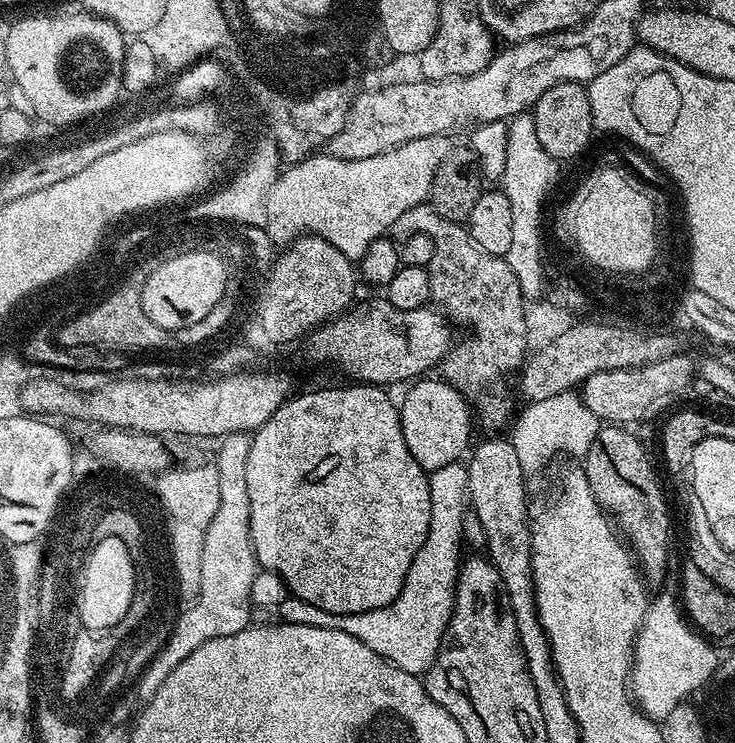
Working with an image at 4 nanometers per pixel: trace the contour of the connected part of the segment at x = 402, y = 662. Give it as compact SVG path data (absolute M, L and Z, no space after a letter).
M457 462L428 473L430 530L426 542L422 542L418 554L414 554L406 582L394 602L362 614L330 614L330 610L310 606L310 602L302 602L302 598L289 594L280 604L279 619L285 624L342 630L358 638L358 642L366 642L374 654L423 677L434 662L448 619L452 616L454 589L462 563L460 544L464 540L464 518L469 507L467 472L467 463Z

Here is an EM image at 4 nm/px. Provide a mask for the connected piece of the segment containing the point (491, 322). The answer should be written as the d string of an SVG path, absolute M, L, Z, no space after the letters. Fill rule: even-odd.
M425 202L406 209L402 214L398 214L393 224L396 226L396 235L392 240L398 236L403 236L404 239L410 238L410 234L421 232L430 234L430 238L434 238L434 246L438 250L444 251L445 248L446 251L452 252L456 248L456 316L462 323L472 327L472 336L466 337L465 340L457 339L449 347L444 359L438 365L438 372L447 384L457 388L464 395L464 399L474 405L479 427L480 424L484 428L500 428L504 423L507 425L514 416L512 400L508 396L496 396L496 383L511 372L512 375L519 373L530 352L528 327L524 321L526 301L524 295L520 293L518 278L514 278L514 270L510 270L505 257L486 254L486 250L479 248L470 238L467 227L461 221L442 218L442 214L438 214L438 210L432 207L431 203Z

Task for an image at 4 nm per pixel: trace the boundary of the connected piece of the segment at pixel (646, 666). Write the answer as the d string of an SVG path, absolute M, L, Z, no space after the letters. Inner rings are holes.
M660 600L644 615L632 658L630 691L644 715L663 722L679 704L689 699L691 692L699 693L718 672L718 656L709 641L689 621L675 600Z

